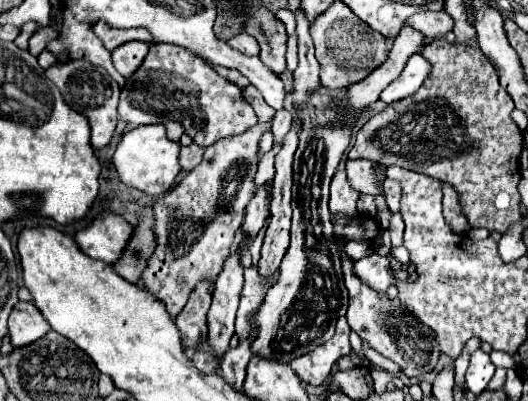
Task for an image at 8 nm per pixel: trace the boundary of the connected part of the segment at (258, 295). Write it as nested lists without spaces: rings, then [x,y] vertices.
[[[257,268],[245,270],[245,288],[241,290],[241,302],[239,302],[239,310],[237,310],[239,340],[243,340],[247,336],[247,316],[249,316],[249,312],[253,312],[263,302],[265,294],[273,286],[273,282],[277,282],[277,274],[269,280],[263,280],[263,278],[259,278]]]

